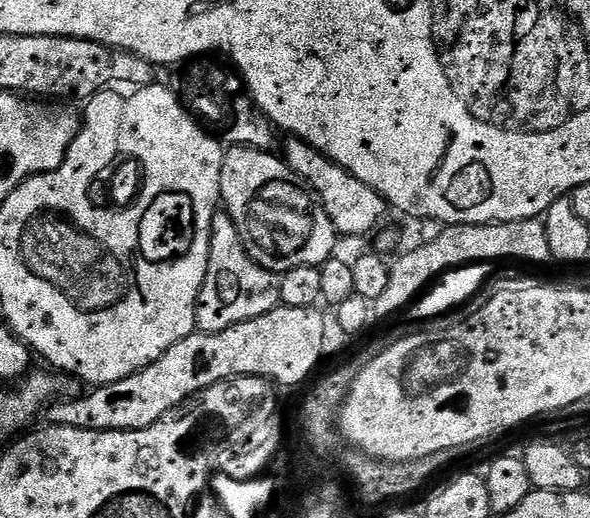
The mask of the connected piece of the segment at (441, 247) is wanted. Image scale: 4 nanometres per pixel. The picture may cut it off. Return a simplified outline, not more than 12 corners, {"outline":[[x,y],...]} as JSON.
{"outline":[[541,218],[445,226],[391,266],[378,319],[426,289],[441,266],[521,254],[551,259]]}

